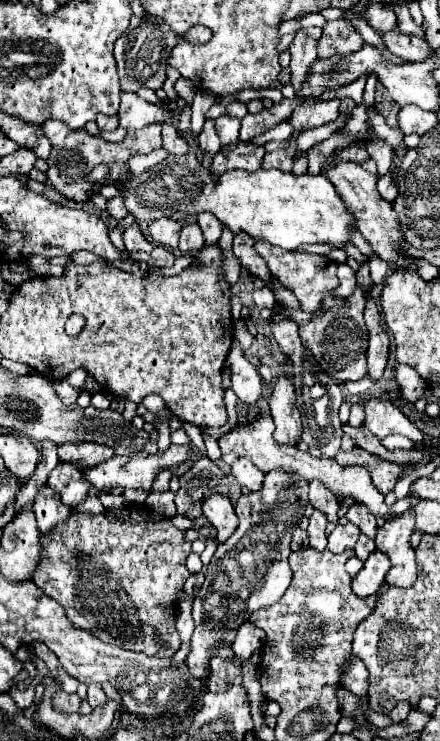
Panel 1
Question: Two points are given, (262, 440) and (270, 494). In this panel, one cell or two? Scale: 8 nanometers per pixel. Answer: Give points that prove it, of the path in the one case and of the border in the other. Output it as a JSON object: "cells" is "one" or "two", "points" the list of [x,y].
{"cells":"two","points":[[265,473],[271,472],[276,468],[283,468],[286,472],[294,473],[295,475],[301,476],[303,479],[309,481]]}

